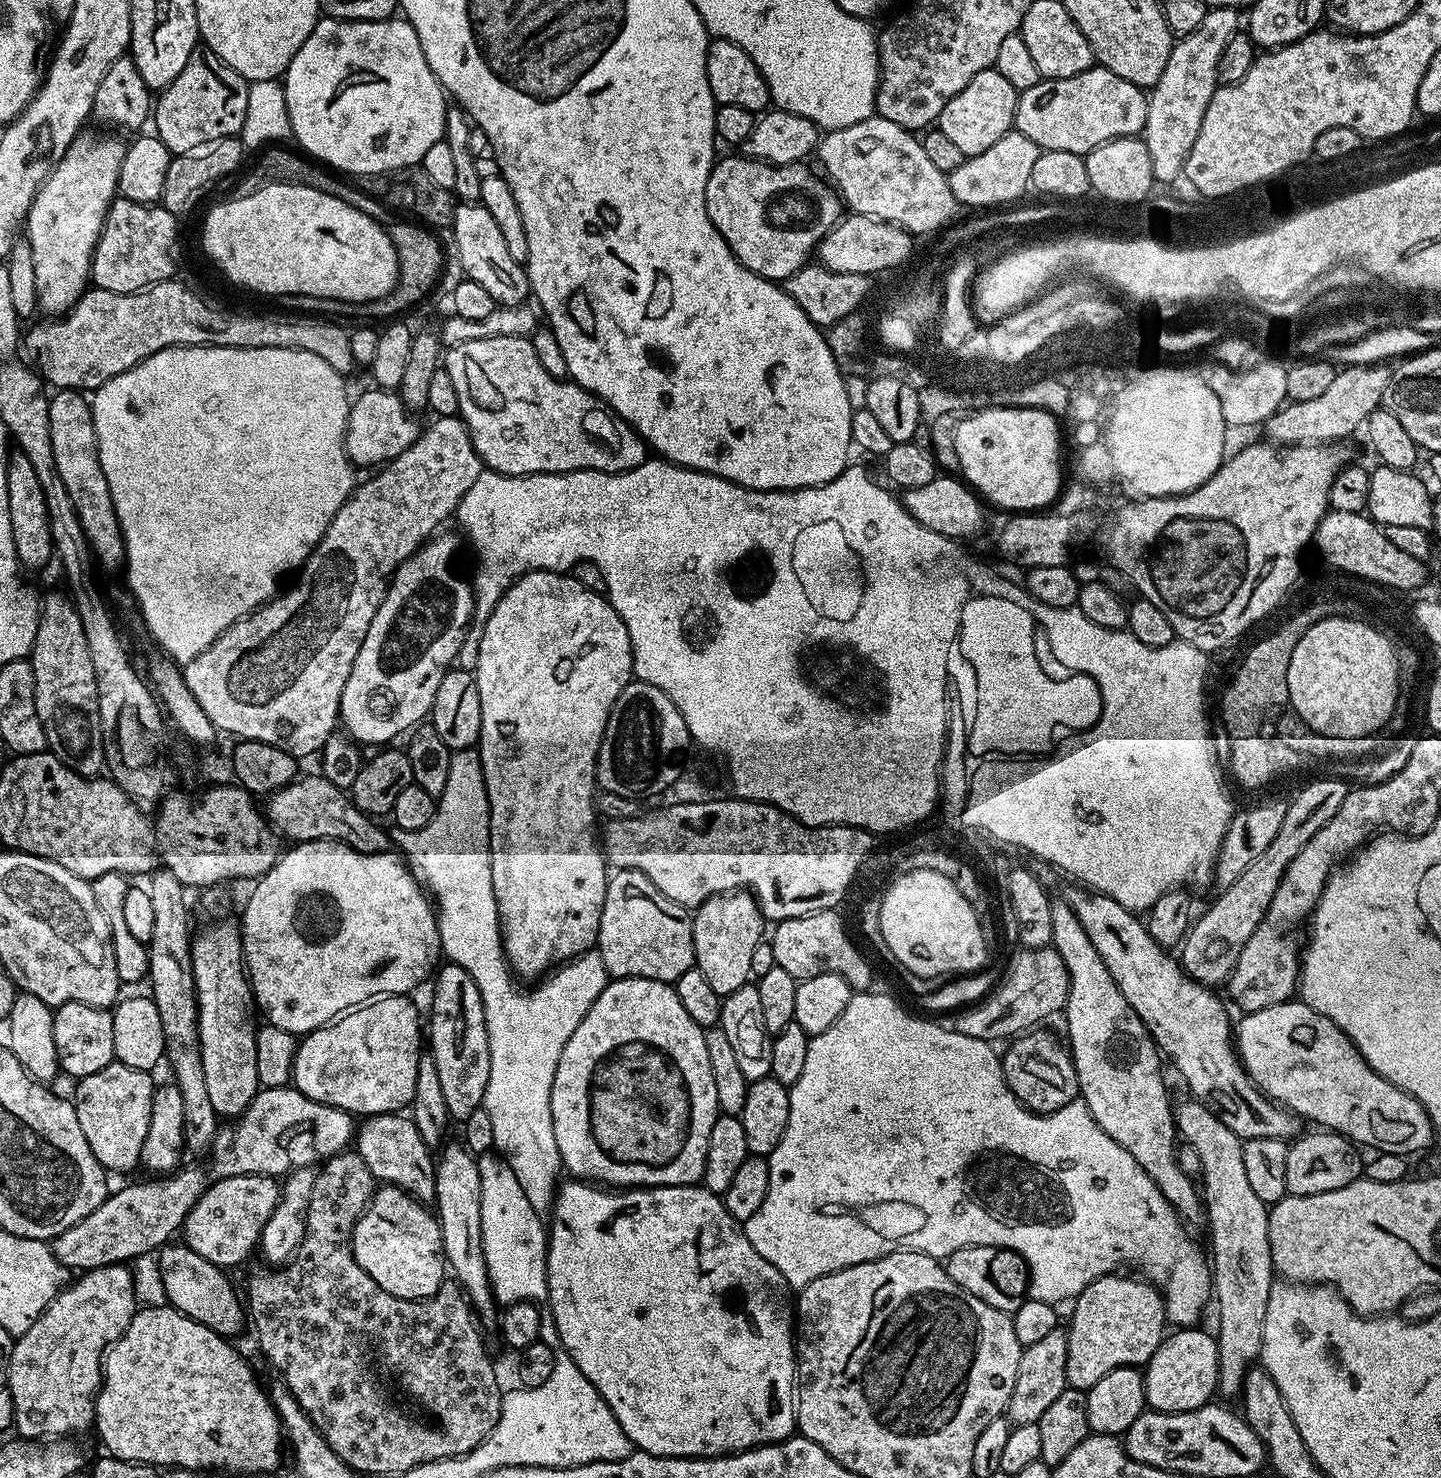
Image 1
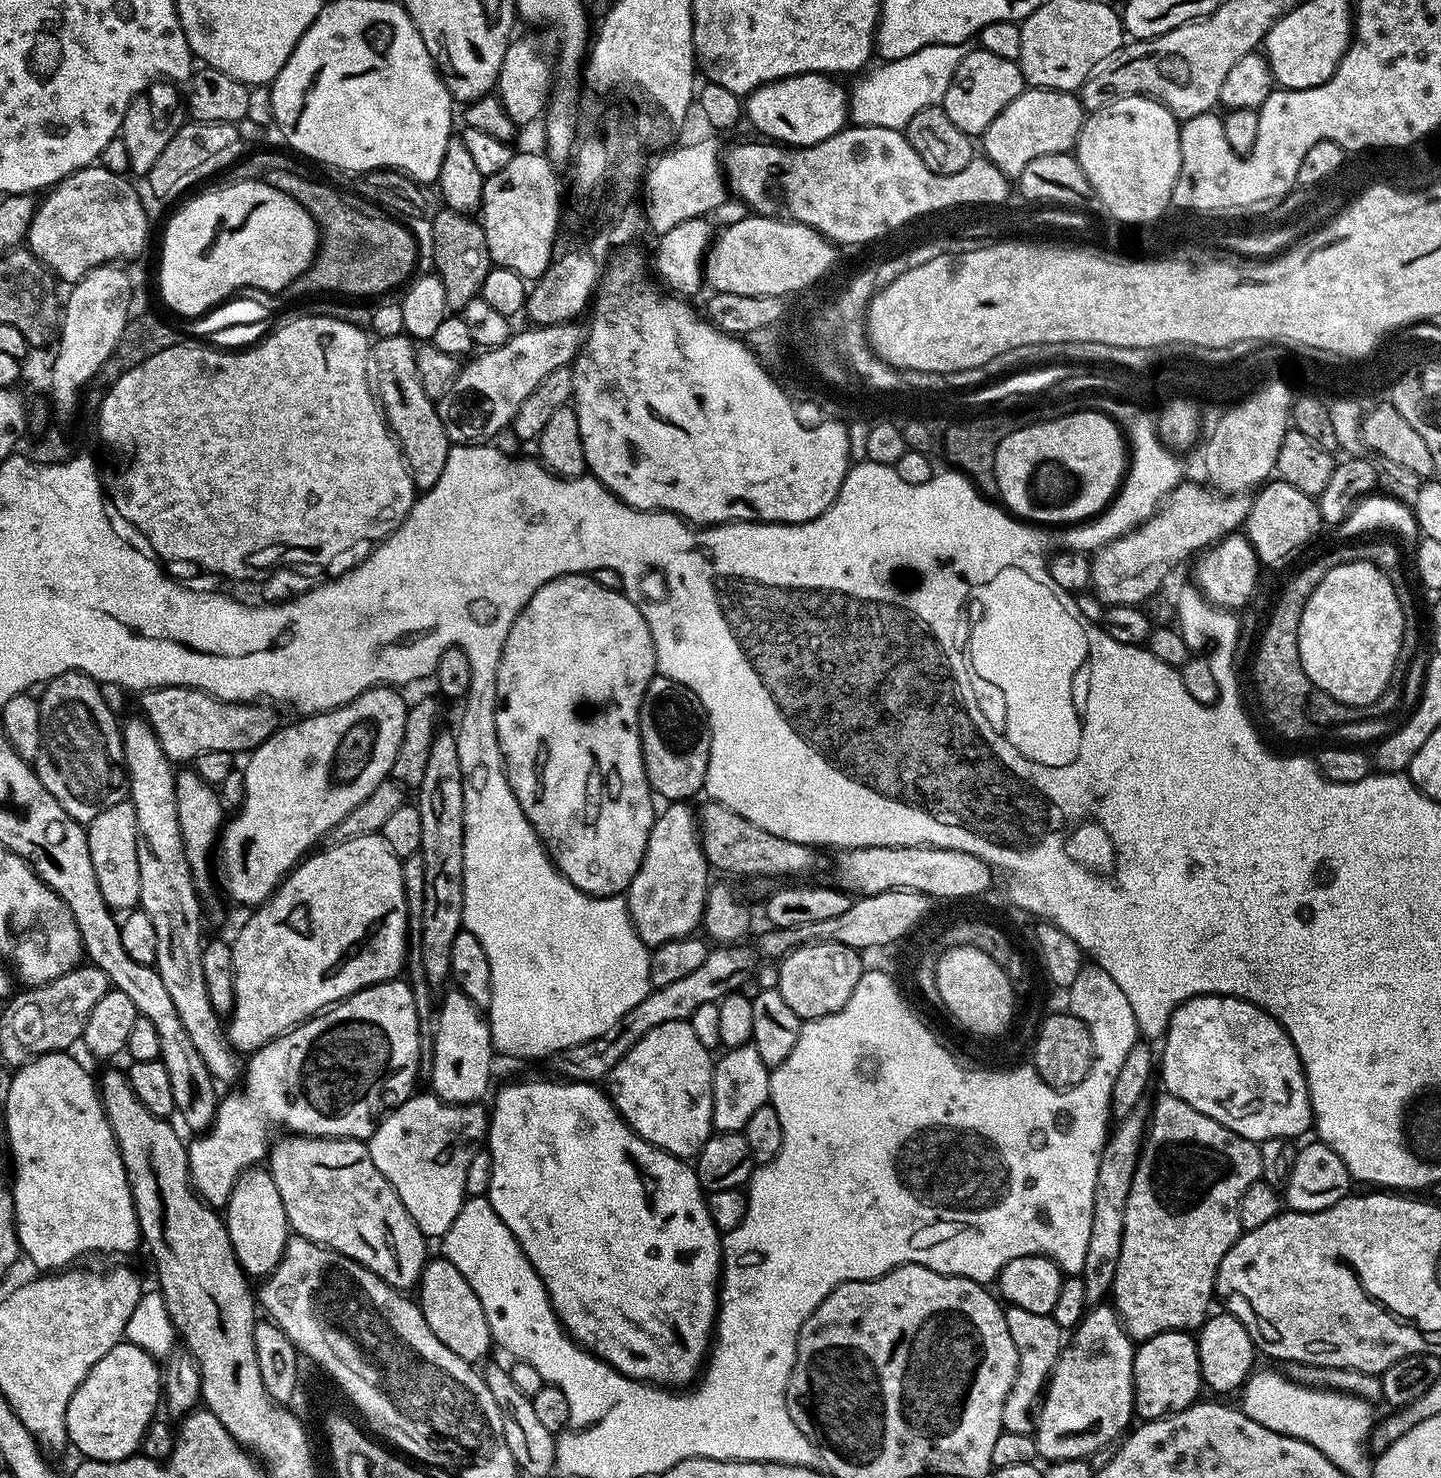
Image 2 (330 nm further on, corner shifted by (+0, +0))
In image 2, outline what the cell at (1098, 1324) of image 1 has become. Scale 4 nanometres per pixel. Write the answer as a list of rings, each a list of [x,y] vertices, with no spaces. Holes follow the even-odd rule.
[[[1160,1094],[1156,1100],[1156,1105],[1150,1108],[1150,1119],[1146,1125],[1144,1146],[1140,1150],[1138,1166],[1134,1170],[1134,1182],[1130,1186],[1130,1198],[1126,1198],[1126,1222],[1122,1234],[1122,1254],[1118,1258],[1118,1270],[1114,1274],[1110,1293],[1111,1303],[1120,1316],[1120,1322],[1133,1341],[1143,1342],[1163,1332],[1196,1330],[1208,1319],[1210,1315],[1208,1307],[1211,1306],[1212,1300],[1214,1304],[1218,1266],[1222,1262],[1222,1258],[1226,1258],[1226,1250],[1230,1250],[1230,1246],[1234,1246],[1234,1242],[1238,1242],[1238,1238],[1242,1235],[1240,1199],[1242,1194],[1246,1190],[1250,1190],[1250,1186],[1254,1186],[1254,1182],[1261,1177],[1262,1154],[1257,1141],[1247,1140],[1234,1134],[1234,1130],[1222,1126],[1222,1122],[1214,1122],[1214,1118],[1210,1118],[1198,1110],[1194,1110],[1194,1106],[1182,1102],[1182,1098]]]

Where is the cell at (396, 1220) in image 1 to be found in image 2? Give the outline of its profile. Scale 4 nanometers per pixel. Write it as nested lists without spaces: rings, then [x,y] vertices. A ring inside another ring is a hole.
[[[443,1258],[429,1259],[420,1275],[419,1292],[418,1303],[426,1318],[426,1326],[430,1326],[430,1330],[434,1330],[438,1337],[438,1342],[444,1343],[449,1350],[454,1350],[458,1358],[477,1362],[494,1348],[482,1302],[478,1302],[478,1294],[470,1290],[470,1282],[466,1282],[466,1278],[458,1274],[458,1266]]]

